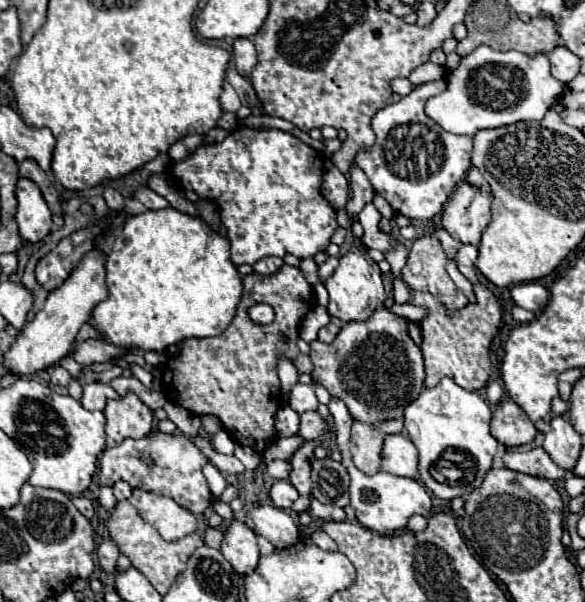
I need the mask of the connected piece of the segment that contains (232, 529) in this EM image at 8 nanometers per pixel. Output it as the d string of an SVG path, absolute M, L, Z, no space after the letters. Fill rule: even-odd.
M214 501L212 507L220 517L230 519L230 527L224 533L224 541L222 541L222 549L220 549L222 555L234 567L236 573L242 573L242 575L252 573L256 569L258 557L260 557L254 531L244 521L234 519L234 513L228 503Z

